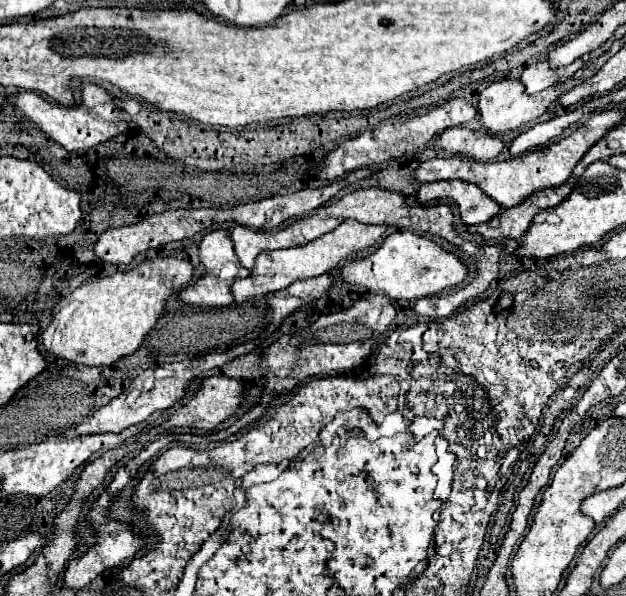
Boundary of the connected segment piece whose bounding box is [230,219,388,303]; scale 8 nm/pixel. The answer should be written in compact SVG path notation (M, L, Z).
M346 219L334 231L330 231L330 233L322 235L320 239L314 239L312 243L306 243L302 247L278 249L278 251L262 251L262 253L258 253L256 265L250 271L250 275L246 279L236 279L234 281L234 285L230 289L232 295L234 295L234 301L236 303L244 303L244 301L254 299L258 295L266 295L270 291L286 289L292 281L328 273L332 267L336 267L342 261L346 261L346 257L350 257L350 253L372 247L386 233L386 229L388 229L386 225L380 225L380 227L378 225L364 225L360 221Z

